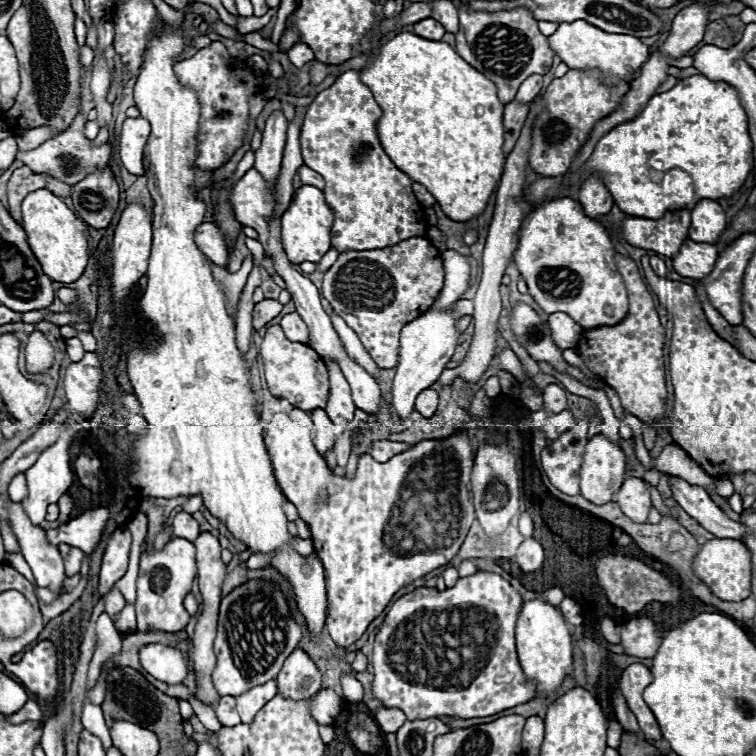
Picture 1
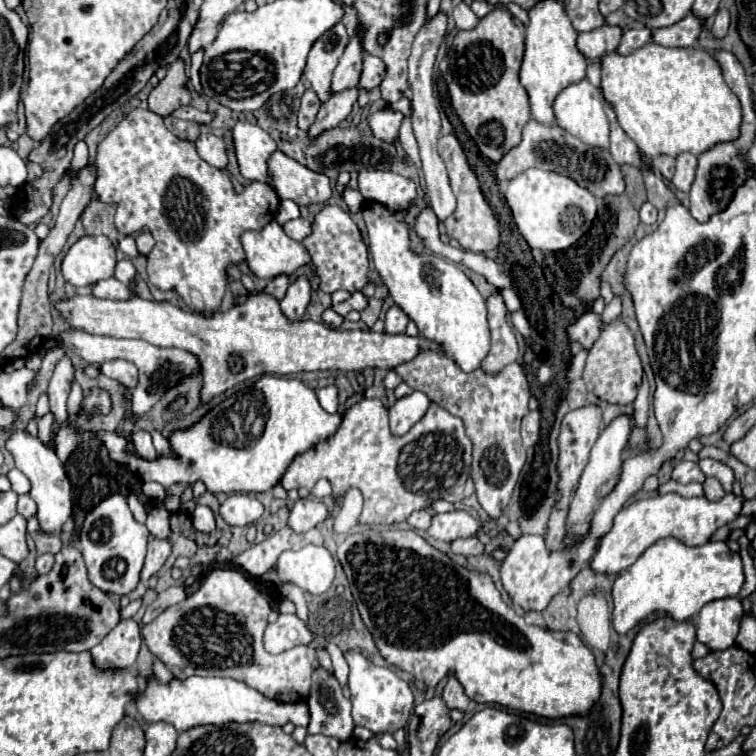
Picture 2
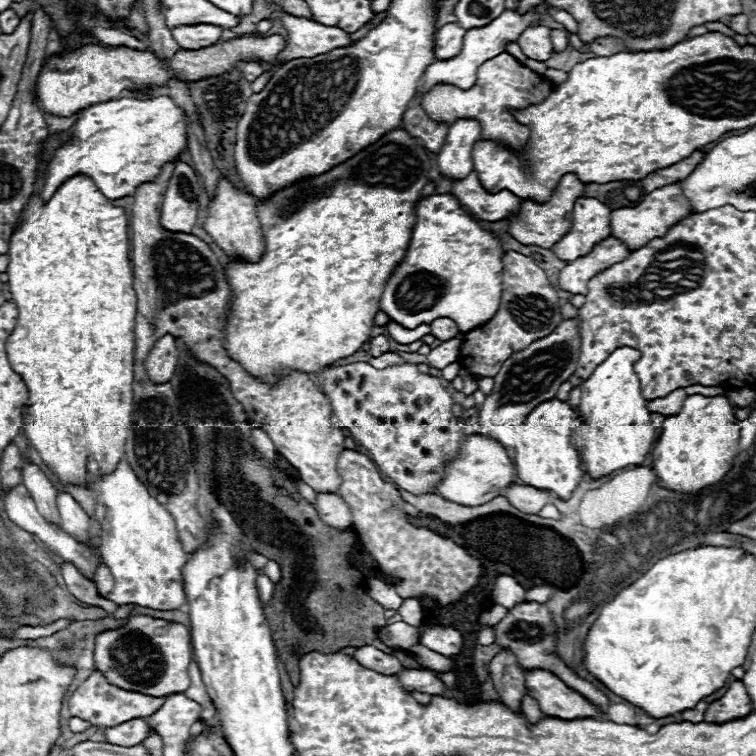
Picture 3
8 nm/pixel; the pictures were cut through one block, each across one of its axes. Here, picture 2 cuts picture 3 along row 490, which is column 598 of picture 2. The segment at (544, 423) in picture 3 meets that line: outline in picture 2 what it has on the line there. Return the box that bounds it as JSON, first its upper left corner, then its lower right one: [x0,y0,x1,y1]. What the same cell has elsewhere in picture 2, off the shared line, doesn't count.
[590,491,744,574]

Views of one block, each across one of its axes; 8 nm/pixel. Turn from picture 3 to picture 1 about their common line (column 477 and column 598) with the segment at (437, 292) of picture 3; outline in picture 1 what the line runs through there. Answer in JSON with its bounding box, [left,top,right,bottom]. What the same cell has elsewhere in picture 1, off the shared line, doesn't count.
[514,198,628,328]

